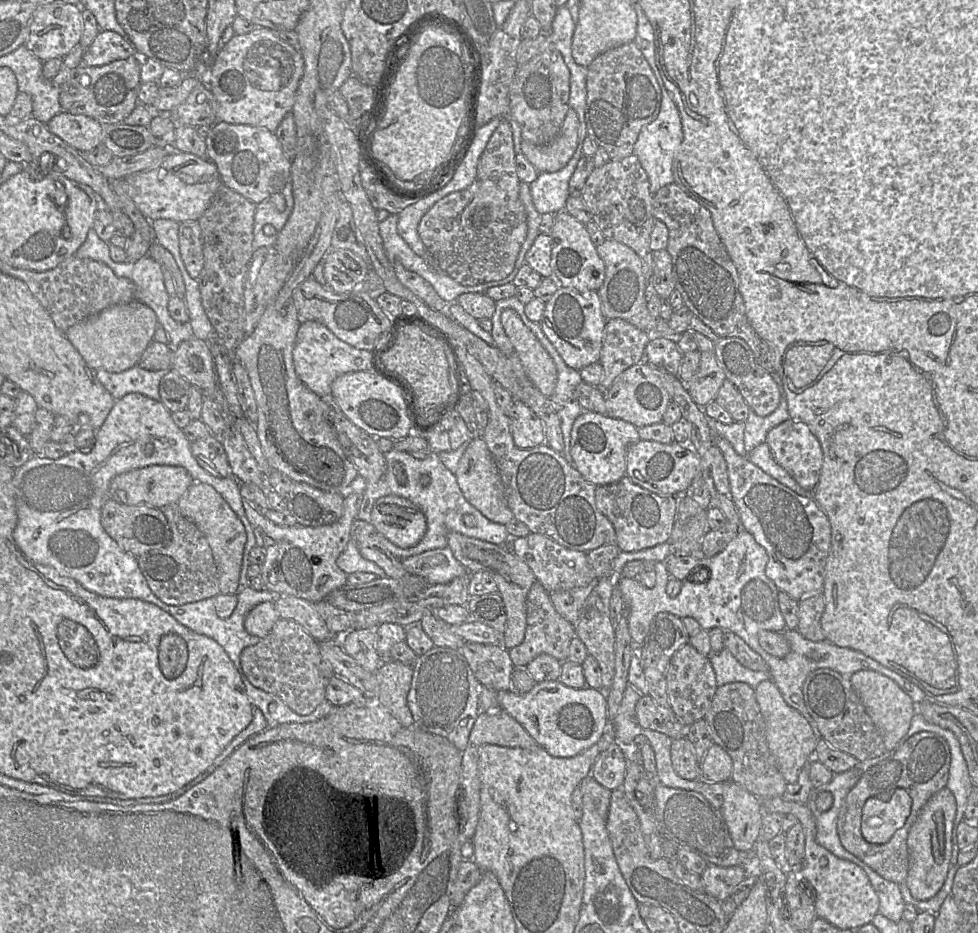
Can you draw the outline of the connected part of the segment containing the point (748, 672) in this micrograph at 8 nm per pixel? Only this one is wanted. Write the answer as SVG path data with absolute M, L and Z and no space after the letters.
M726 647L720 652L711 653L709 659L715 671L718 686L731 682L744 682L755 689L760 682L770 679L769 673L744 667Z

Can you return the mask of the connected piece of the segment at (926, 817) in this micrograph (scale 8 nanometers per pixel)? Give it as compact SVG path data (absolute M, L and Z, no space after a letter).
M943 788L930 797L919 811L907 837L909 868L905 883L911 895L920 901L929 900L942 888L952 854L952 827L956 815L956 800L952 792Z

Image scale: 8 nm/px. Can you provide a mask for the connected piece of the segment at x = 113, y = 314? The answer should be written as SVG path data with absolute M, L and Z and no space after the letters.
M133 300L109 307L74 324L65 334L91 368L120 373L137 365L141 355L153 341L157 325L156 313L146 304Z

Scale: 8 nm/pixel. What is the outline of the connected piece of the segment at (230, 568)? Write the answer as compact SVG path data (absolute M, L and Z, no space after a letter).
M196 482L192 484L178 501L178 508L181 514L189 521L193 522L196 527L206 537L218 568L218 583L221 594L237 594L237 588L240 579L240 572L243 560L243 553L247 541L247 535L241 520L231 509L227 501L211 485Z

